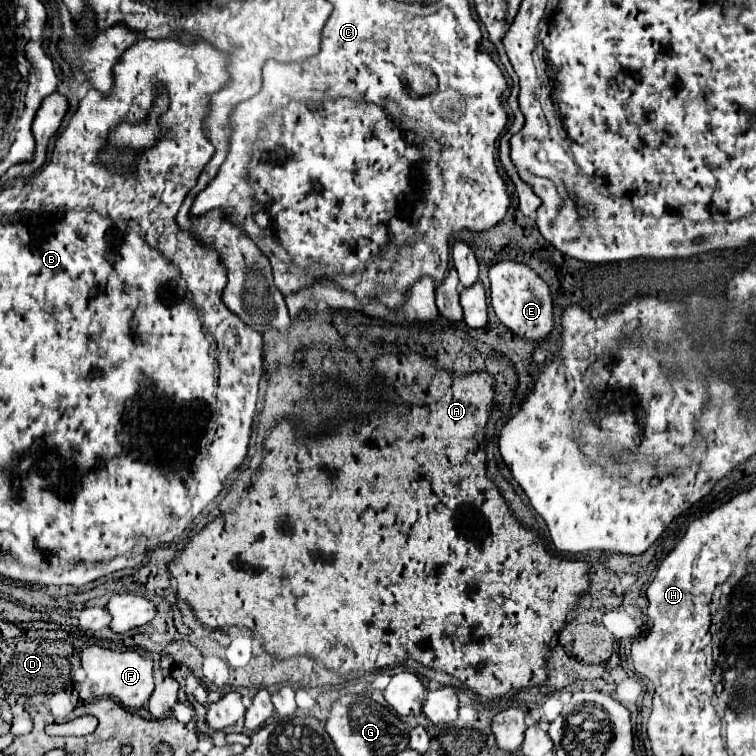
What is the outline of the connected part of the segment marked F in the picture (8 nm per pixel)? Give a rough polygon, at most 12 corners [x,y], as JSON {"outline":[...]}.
{"outline":[[87,647],[81,701],[113,697],[143,707],[153,661],[137,651]]}

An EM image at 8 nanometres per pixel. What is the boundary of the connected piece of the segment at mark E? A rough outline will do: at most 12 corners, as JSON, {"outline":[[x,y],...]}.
{"outline":[[527,265],[489,269],[499,321],[527,341],[553,331],[549,285]]}

